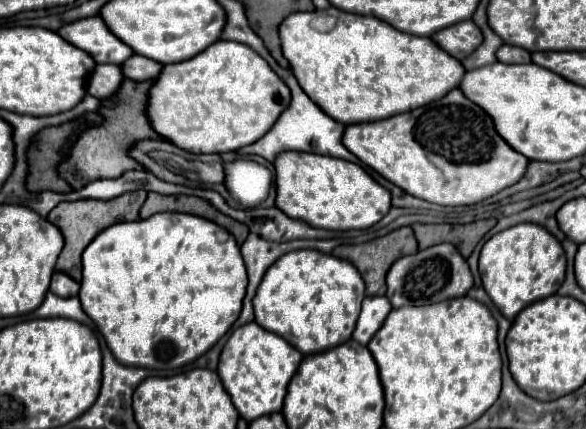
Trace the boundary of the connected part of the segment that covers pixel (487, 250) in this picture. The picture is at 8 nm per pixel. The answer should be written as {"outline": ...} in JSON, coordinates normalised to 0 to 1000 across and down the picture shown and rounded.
{"outline":[[[887,520],[840,548],[819,590],[819,646],[833,692],[863,744],[877,744],[894,716],[945,688],[966,641],[966,594],[959,571],[928,529]]]}

